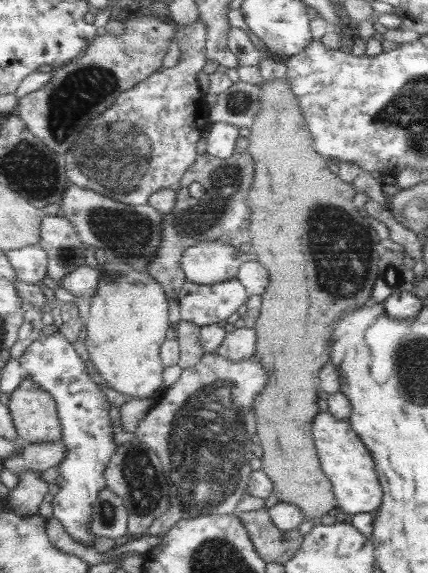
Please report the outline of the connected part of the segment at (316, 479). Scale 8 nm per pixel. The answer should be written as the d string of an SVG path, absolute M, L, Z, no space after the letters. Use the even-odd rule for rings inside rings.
M285 75L280 79L263 80L263 83L260 83L259 86L261 87L261 112L258 115L258 127L251 129L250 135L248 136L250 140L249 152L255 159L256 169L254 193L250 193L249 201L254 213L251 217L252 223L250 230L253 237L250 243L255 249L257 261L262 263L264 268L268 269L270 275L270 285L266 293L262 296L263 307L255 327L257 330L257 352L255 355L262 359L262 364L266 366L266 370L270 370L270 382L266 384L266 387L261 391L261 395L257 397L253 408L257 417L257 440L263 449L261 469L273 481L274 494L278 497L279 501L296 505L305 514L305 521L308 521L327 515L331 509L338 509L338 500L334 493L333 481L330 481L330 478L325 474L325 470L322 469L321 457L319 456L313 434L313 423L315 422L315 417L320 413L320 410L318 410L318 400L320 399L318 393L321 391L320 373L324 366L333 361L333 327L337 324L337 321L341 320L341 317L345 316L346 312L354 311L354 309L362 309L362 307L370 307L373 304L372 293L376 280L378 279L381 259L380 244L382 241L378 239L378 233L370 227L368 219L360 215L360 211L354 205L354 201L352 201L356 197L356 186L353 183L344 181L339 176L336 165L317 152L313 140L313 133L310 133L308 121L306 121L305 114L302 113L300 101L298 101L297 94L293 92L289 78Z

